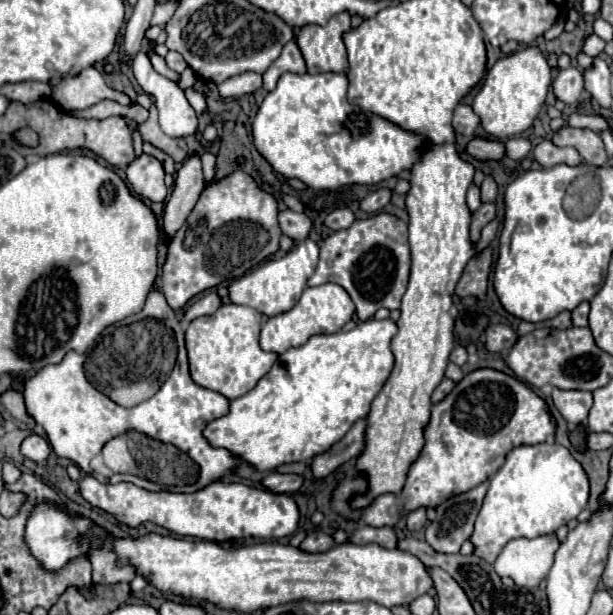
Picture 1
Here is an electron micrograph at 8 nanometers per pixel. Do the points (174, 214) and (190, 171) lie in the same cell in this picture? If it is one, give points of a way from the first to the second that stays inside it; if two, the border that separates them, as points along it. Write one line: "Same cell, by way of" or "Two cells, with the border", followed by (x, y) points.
Same cell, by way of (180, 193)

